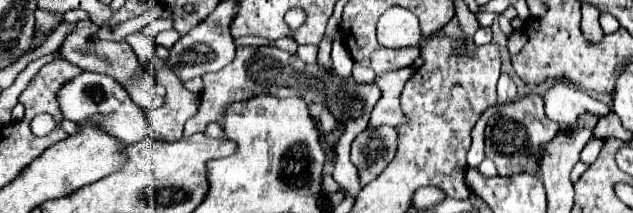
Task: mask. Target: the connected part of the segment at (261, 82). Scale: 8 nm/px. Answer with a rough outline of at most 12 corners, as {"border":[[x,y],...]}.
{"border":[[241,46],[205,74],[185,136],[257,94],[331,106],[345,142],[367,128],[377,84],[305,64],[275,46]]}

